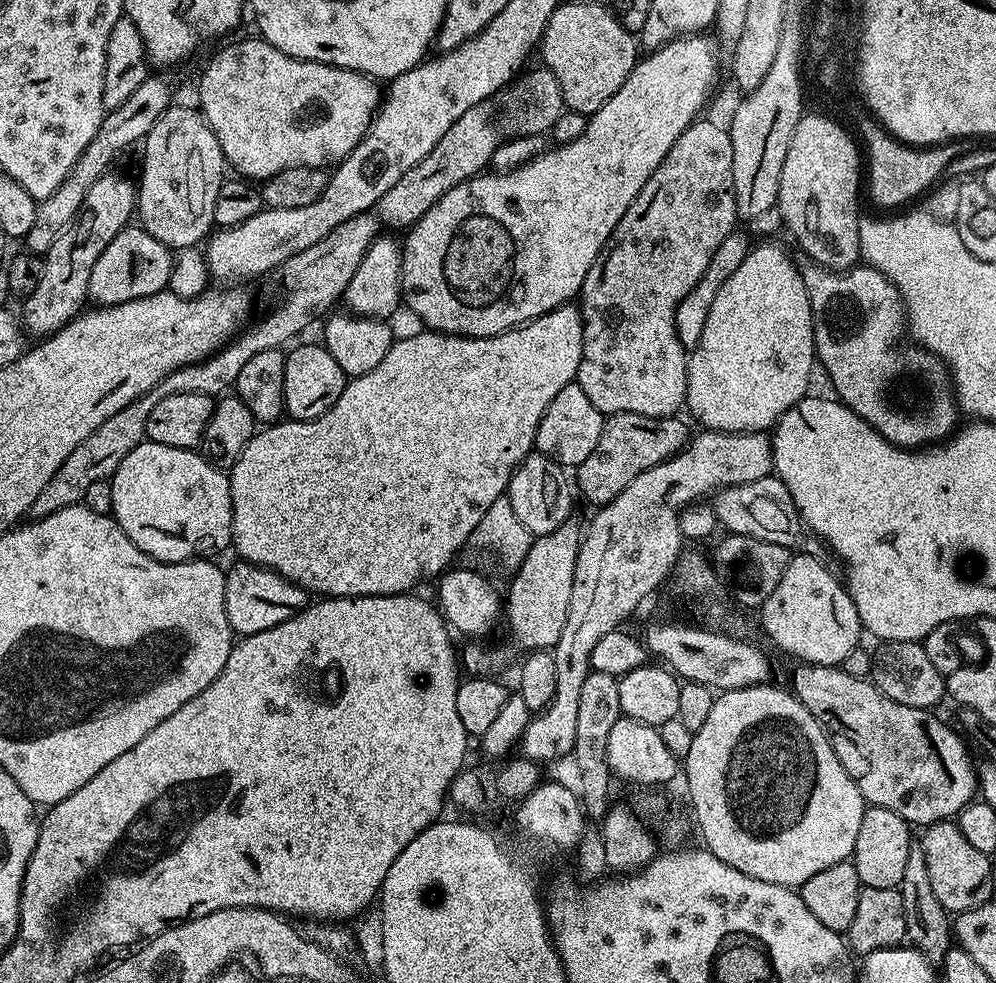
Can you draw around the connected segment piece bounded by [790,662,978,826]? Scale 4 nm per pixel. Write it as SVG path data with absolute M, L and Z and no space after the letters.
M803 662L795 667L790 683L792 695L814 714L820 727L828 733L838 762L842 762L846 774L854 778L865 805L894 810L894 814L901 816L909 826L927 826L959 816L967 804L977 799L977 765L972 765L965 737L951 723L943 724L938 717L931 716L934 715L931 711L894 702L876 688L871 679L854 678L846 674L843 667L823 668Z

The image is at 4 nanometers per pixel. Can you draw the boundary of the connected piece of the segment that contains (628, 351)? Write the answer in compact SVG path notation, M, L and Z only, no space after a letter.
M704 119L693 120L690 127L680 135L678 142L674 142L674 146L670 146L670 150L658 166L658 170L654 170L654 174L650 174L650 182L646 182L646 186L642 186L638 198L634 198L634 202L630 202L630 210L626 210L626 214L622 214L622 222L618 222L614 234L606 242L606 246L600 251L598 258L594 258L594 266L590 266L590 270L580 287L578 307L580 316L584 319L584 341L582 342L582 358L576 371L575 383L579 384L580 389L586 394L586 398L590 398L590 402L594 402L594 406L598 406L598 410L602 413L629 412L630 414L646 414L647 416L675 416L681 411L679 408L685 407L688 399L689 353L676 333L675 311L678 310L679 303L686 297L686 294L693 290L698 280L702 278L703 272L710 264L710 258L714 255L714 250L717 250L722 240L730 235L738 224L736 199L734 198L734 166L732 165L734 146L730 146L730 134L723 123L721 125L715 124L712 120Z

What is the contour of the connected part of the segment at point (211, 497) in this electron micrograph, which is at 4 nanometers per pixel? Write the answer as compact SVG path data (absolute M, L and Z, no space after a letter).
M145 439L144 443L134 446L126 458L118 466L118 470L110 478L112 485L112 516L117 526L138 546L146 555L154 557L155 560L163 560L165 564L177 564L183 560L195 560L197 558L215 557L215 552L226 549L232 543L232 491L230 490L230 476L227 471L221 470L200 455L199 451L190 448L175 448L159 444L153 440Z

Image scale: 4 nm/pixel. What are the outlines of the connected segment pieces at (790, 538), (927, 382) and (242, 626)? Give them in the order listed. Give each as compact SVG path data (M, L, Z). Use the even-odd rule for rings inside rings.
M775 474L758 478L758 482L721 488L715 493L714 507L719 527L725 533L749 536L762 542L774 542L774 546L782 546L789 550L803 549L800 547L804 544L806 525L800 518L800 512L796 509L790 490Z
M853 266L842 272L827 268L823 272L808 272L806 286L812 307L812 325L816 343L816 359L824 367L832 383L835 399L858 414L871 428L878 430L882 438L899 448L919 450L935 446L957 431L958 397L950 375L950 369L940 357L927 352L915 342L906 340L906 309L900 292L878 268Z
M236 562L224 574L224 597L226 598L226 618L237 637L256 636L278 622L286 622L298 615L310 603L309 593L294 582L282 578L269 568L258 564Z

